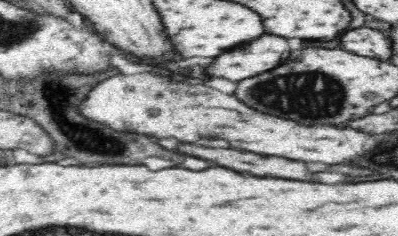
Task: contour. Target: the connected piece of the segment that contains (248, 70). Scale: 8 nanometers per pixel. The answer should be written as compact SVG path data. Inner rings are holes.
M263 33L259 39L215 57L211 65L205 65L205 73L209 77L239 81L277 67L289 51L291 49L283 37Z

